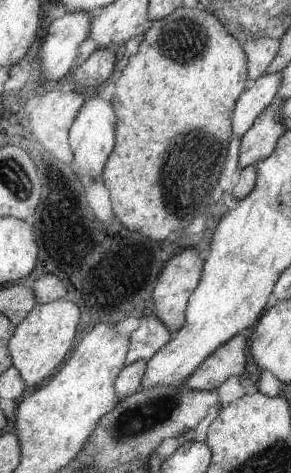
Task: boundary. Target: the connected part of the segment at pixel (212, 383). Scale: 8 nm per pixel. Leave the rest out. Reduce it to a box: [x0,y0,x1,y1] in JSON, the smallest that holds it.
[183,335,247,390]

